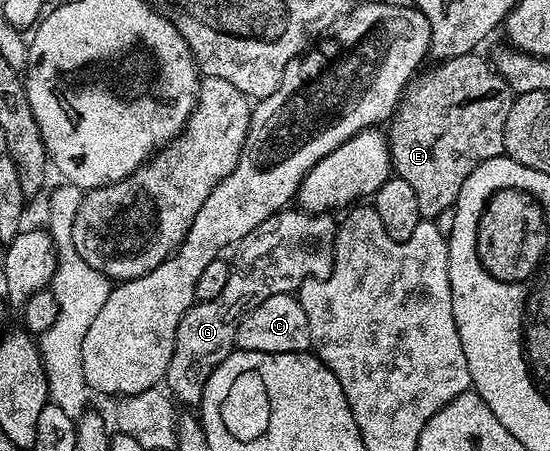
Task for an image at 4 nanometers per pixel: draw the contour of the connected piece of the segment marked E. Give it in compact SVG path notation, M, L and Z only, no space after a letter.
M471 52L464 56L456 56L448 58L437 63L435 70L430 70L427 74L419 73L407 85L392 117L389 119L388 125L388 141L390 144L390 165L393 173L397 177L408 180L408 185L411 186L412 192L416 192L416 200L420 204L420 212L423 219L438 220L441 219L441 214L451 209L454 203L458 201L460 196L460 188L464 188L464 180L468 180L468 176L472 176L474 169L480 164L484 164L493 158L503 157L504 154L504 124L508 121L508 112L512 108L515 100L515 93L511 90L510 85L506 83L496 71L489 61L486 62L481 58L481 53Z

